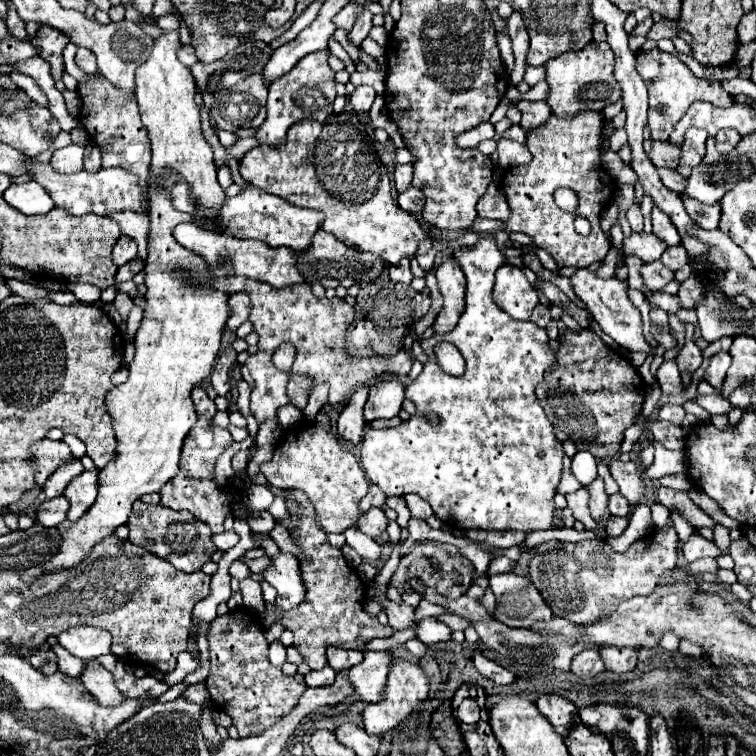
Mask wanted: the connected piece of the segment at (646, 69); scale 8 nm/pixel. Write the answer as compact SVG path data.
M652 48L648 52L638 52L638 58L636 58L636 70L640 72L650 96L648 128L654 140L668 140L670 132L674 130L674 124L684 116L684 112L694 100L706 100L718 108L728 108L734 104L734 98L722 88L720 82L708 82L708 80L696 78L682 60L676 60L670 56L674 54L668 54L660 48Z

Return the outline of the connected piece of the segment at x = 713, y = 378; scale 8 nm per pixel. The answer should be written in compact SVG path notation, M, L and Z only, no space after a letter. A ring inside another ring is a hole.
M718 352L718 354L714 354L714 356L710 358L710 362L708 362L706 372L704 372L704 380L706 380L712 388L716 388L716 390L720 392L720 388L722 388L722 384L724 384L724 378L726 378L726 374L728 374L730 364L732 364L732 358L730 358L728 352Z

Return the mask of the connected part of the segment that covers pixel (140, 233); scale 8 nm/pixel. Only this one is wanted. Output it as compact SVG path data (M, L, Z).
M114 212L114 220L118 220L122 234L130 236L138 244L138 254L146 262L148 256L148 214L136 214L136 212Z

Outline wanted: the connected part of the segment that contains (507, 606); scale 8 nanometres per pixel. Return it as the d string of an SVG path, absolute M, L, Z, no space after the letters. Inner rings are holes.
M514 572L490 576L490 588L498 604L494 616L506 626L530 628L534 620L552 618L552 610L526 576ZM514 618L524 618L524 622L512 622Z

